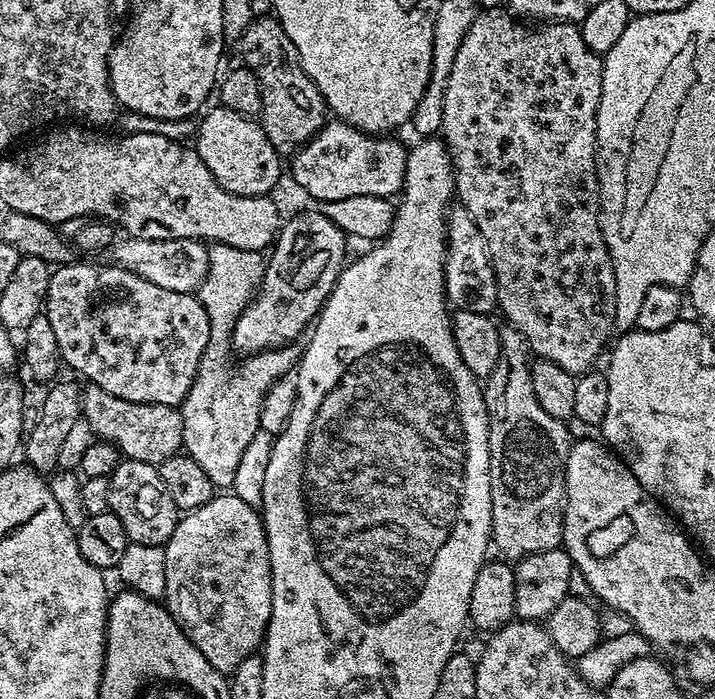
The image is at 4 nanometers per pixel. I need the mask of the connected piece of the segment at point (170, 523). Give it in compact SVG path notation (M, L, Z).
M127 458L121 459L108 476L108 511L122 522L131 543L144 544L147 548L167 544L182 515L174 506L174 498L170 498L170 490L166 490L166 482L162 482L159 467Z

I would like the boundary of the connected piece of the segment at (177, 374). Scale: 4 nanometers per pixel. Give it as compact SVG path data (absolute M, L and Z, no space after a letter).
M73 262L57 267L48 277L48 299L46 301L46 314L50 318L50 327L58 337L58 350L61 361L68 364L80 376L85 376L88 384L97 384L106 394L114 394L114 398L122 398L126 402L139 404L161 404L175 408L183 405L186 394L200 365L202 354L210 340L210 318L202 306L199 295L190 292L175 292L162 290L162 286L154 286L154 282L146 282L146 278L138 278L138 274L130 274L130 270L117 268L111 262L104 264L79 264Z

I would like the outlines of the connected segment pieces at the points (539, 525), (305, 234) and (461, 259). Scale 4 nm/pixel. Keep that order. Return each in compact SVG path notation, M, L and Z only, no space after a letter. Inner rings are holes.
M500 327L500 360L483 381L488 411L488 453L490 454L490 502L492 503L492 544L505 561L519 562L530 554L561 547L564 538L564 479L570 447L565 421L550 418L534 395L530 349L516 327Z
M304 212L293 220L285 219L264 266L264 277L256 295L236 319L232 331L233 353L247 358L270 348L288 346L292 339L315 321L332 287L345 267L343 230L318 212Z
M456 206L449 211L448 219L448 245L444 251L444 294L456 312L469 312L470 314L492 314L497 311L496 275L492 259L486 246L486 238L482 238L482 230L470 218L465 208Z

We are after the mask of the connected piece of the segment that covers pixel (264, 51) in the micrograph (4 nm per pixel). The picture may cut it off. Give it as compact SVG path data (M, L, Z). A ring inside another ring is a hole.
M268 14L261 16L250 26L246 26L239 38L238 47L244 55L243 63L258 78L262 94L262 110L258 123L264 127L266 138L270 138L276 151L281 154L291 153L307 144L324 127L329 115L328 105L325 104L318 86L314 86L310 74L302 70L298 50L294 50L294 42L286 38L286 30L282 30L279 20Z

